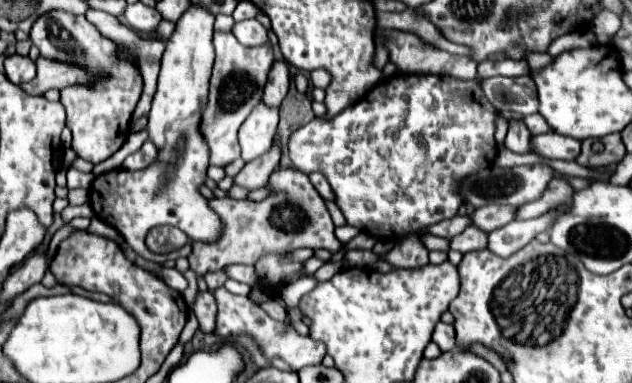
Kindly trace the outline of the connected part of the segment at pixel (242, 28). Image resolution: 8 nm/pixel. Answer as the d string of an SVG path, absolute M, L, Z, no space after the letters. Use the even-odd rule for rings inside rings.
M246 19L246 21L234 23L232 33L234 33L236 39L238 39L242 45L246 45L246 47L256 47L256 45L268 43L266 27L264 27L262 23L258 23L256 19Z

